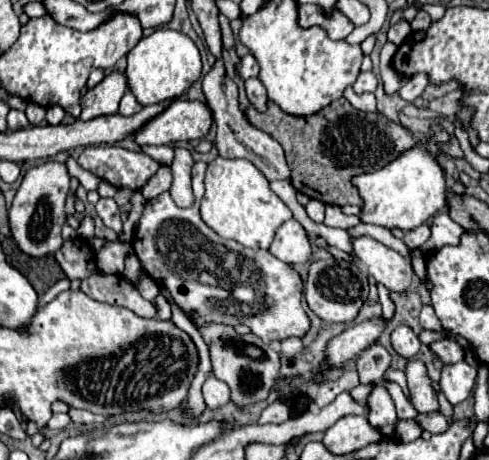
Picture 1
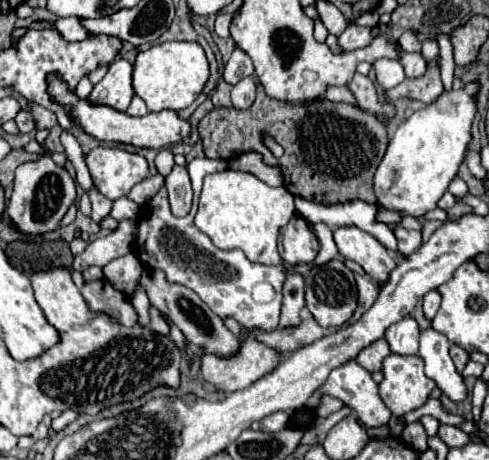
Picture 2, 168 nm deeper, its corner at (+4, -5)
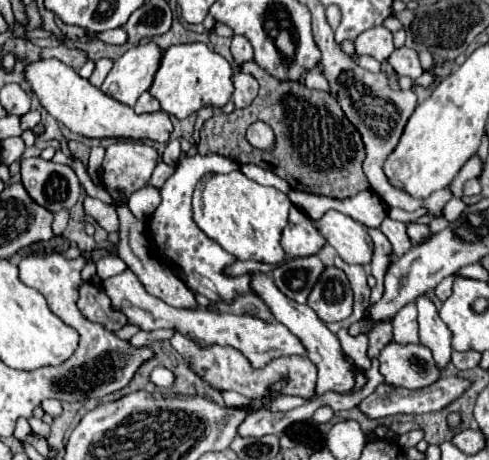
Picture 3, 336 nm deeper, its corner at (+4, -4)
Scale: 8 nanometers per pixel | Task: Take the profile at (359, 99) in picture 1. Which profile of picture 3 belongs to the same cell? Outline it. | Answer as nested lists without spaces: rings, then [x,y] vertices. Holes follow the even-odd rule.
[[[317,69],[309,71],[309,73],[303,77],[303,85],[307,85],[309,89],[319,89],[319,91],[331,93],[331,87],[327,85],[327,79],[325,79],[325,77],[323,77],[323,73],[319,73]]]

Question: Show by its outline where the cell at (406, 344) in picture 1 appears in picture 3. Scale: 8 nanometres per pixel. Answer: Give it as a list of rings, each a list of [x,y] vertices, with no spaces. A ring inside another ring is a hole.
[[[413,303],[405,305],[395,317],[393,317],[393,341],[399,341],[399,345],[419,343],[417,337],[417,309]]]

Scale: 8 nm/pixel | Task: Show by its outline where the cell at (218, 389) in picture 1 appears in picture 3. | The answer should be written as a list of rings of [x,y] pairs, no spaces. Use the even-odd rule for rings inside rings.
[[[125,269],[119,275],[109,277],[103,281],[103,287],[107,295],[113,301],[113,307],[123,311],[129,319],[129,323],[135,323],[143,331],[153,331],[153,329],[173,329],[177,333],[183,333],[183,337],[191,337],[197,345],[231,345],[233,349],[239,349],[249,361],[253,369],[263,369],[263,365],[269,365],[273,359],[279,357],[291,357],[291,355],[305,355],[305,347],[301,341],[281,323],[277,321],[261,321],[251,315],[223,315],[215,311],[205,311],[205,309],[175,309],[161,299],[149,295],[143,289],[143,283],[131,273],[131,269]]]

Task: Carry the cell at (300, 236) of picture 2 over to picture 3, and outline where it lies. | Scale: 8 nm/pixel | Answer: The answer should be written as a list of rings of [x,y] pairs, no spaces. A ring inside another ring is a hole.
[[[291,207],[289,223],[283,229],[280,243],[287,257],[309,257],[317,255],[327,241],[301,209]]]

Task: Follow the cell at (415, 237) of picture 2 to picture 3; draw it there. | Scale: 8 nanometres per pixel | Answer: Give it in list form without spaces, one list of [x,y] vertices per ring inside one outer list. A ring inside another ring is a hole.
[[[385,217],[381,223],[381,231],[387,235],[387,239],[393,245],[393,253],[395,257],[401,257],[403,253],[407,253],[407,249],[411,249],[411,239],[407,237],[407,225],[401,221],[393,221],[391,217]]]

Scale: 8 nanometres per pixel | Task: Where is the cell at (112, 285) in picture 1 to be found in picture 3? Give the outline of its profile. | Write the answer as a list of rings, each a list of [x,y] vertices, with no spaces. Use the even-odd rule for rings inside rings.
[[[83,283],[79,289],[77,305],[89,321],[103,323],[111,331],[119,331],[127,325],[127,317],[111,309],[111,299],[107,297],[107,293],[103,293],[101,283]]]

